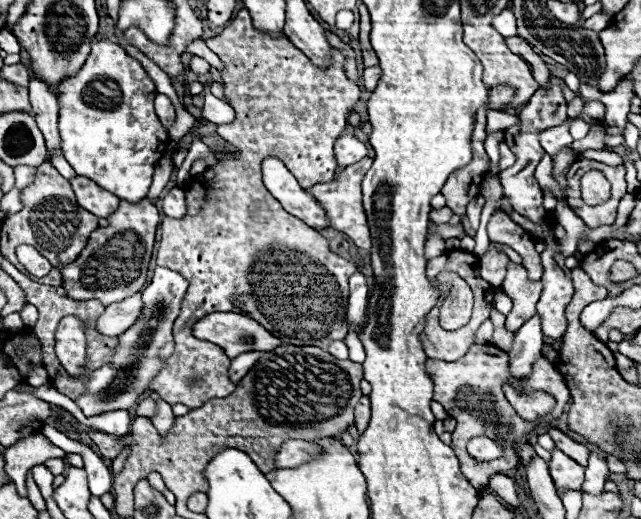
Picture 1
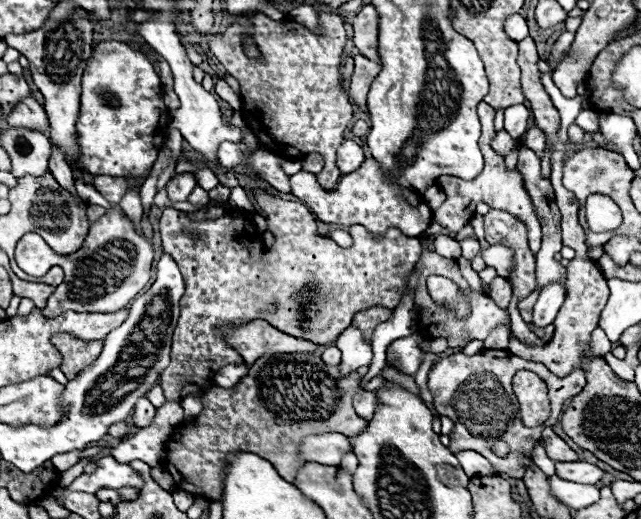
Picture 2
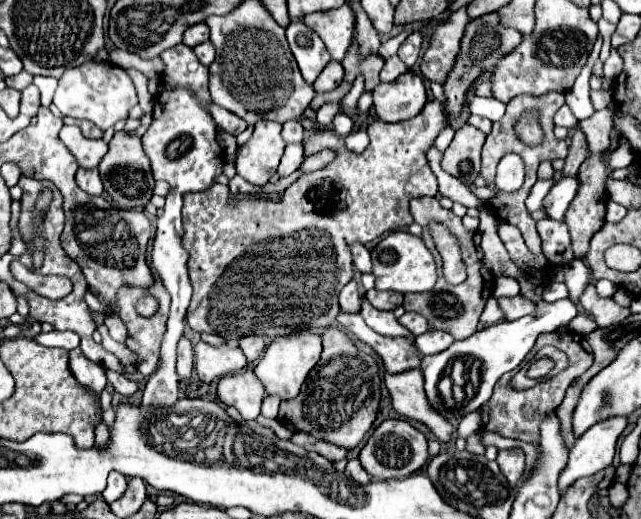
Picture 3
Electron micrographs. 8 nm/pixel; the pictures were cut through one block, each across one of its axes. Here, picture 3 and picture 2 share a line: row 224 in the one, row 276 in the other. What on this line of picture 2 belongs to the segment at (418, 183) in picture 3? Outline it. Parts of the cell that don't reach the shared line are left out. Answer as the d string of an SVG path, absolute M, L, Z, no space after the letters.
M254 190L252 196L256 202L254 214L266 218L268 232L274 236L272 246L264 246L262 232L258 232L250 222L252 214L234 210L232 206L226 208L224 216L204 222L190 220L176 208L164 208L162 212L160 232L164 252L174 258L186 282L186 292L180 300L180 320L172 338L172 362L160 378L166 400L182 402L188 394L202 396L214 386L214 376L220 366L226 366L228 362L242 362L236 350L226 346L224 340L216 334L220 326L232 322L244 324L262 318L276 326L280 332L292 334L294 338L304 338L320 346L330 344L344 332L344 328L348 328L356 312L372 306L384 306L390 310L396 308L402 294L406 292L408 278L422 254L422 244L418 238L404 238L404 234L400 234L398 230L388 230L384 238L374 240L372 234L368 234L362 226L352 226L350 234L354 238L354 244L350 248L340 248L334 240L318 234L313 214L302 210L302 206L284 202L264 190Z

